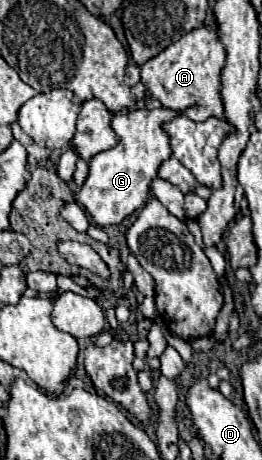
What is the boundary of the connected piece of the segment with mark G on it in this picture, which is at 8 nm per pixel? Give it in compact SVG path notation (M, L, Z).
M140 108L128 114L114 116L112 130L118 134L118 144L110 150L98 152L90 160L88 178L76 196L76 200L88 210L88 214L98 226L104 228L120 224L126 216L146 204L150 196L150 184L158 176L160 164L172 156L170 138L164 130L164 124L176 116L180 116L180 112L170 108Z

